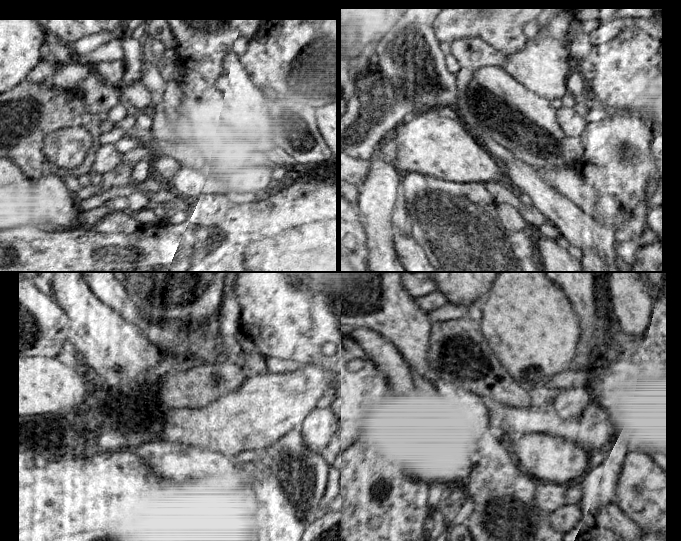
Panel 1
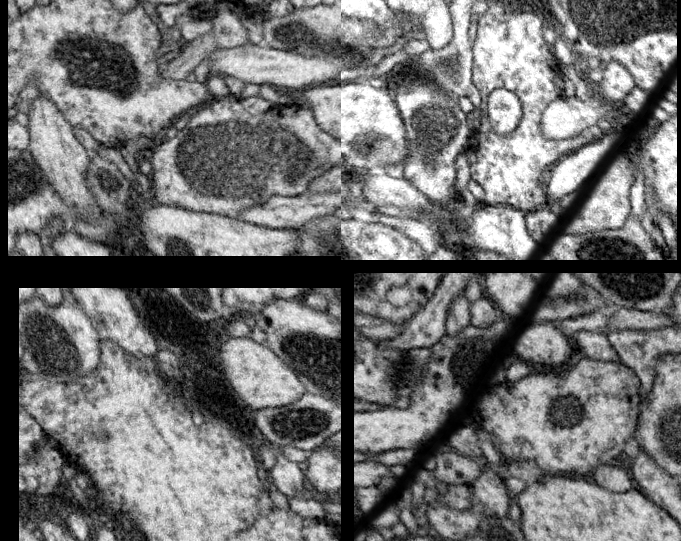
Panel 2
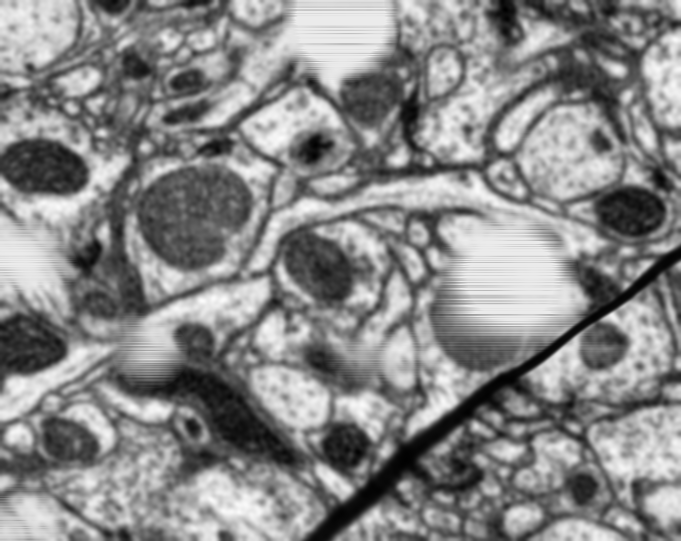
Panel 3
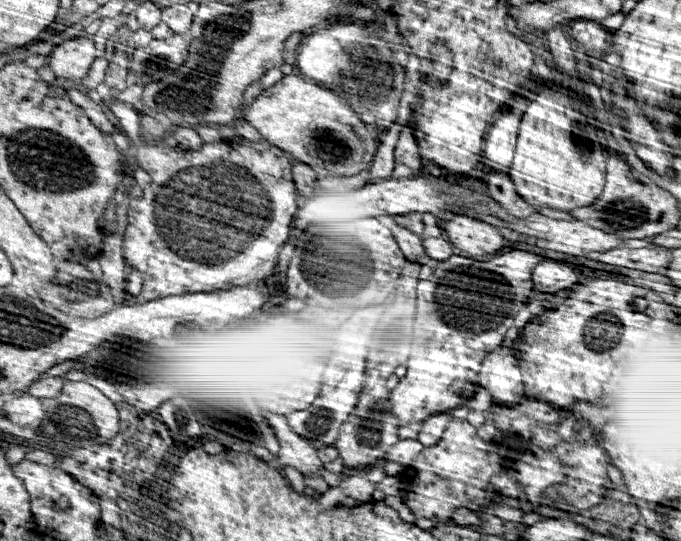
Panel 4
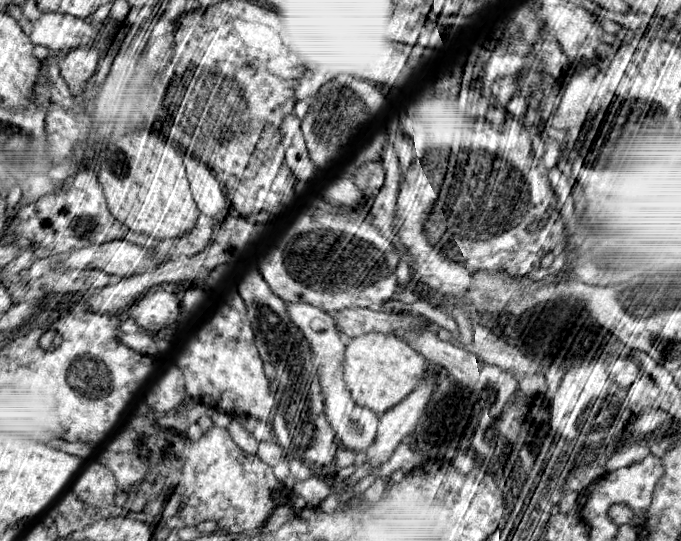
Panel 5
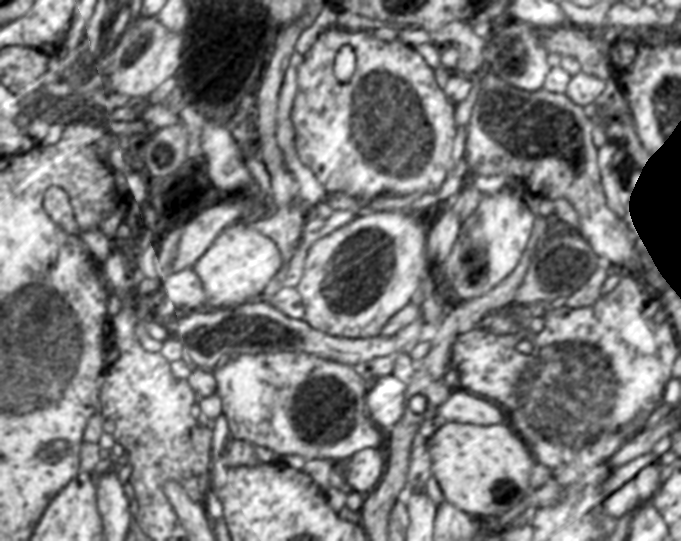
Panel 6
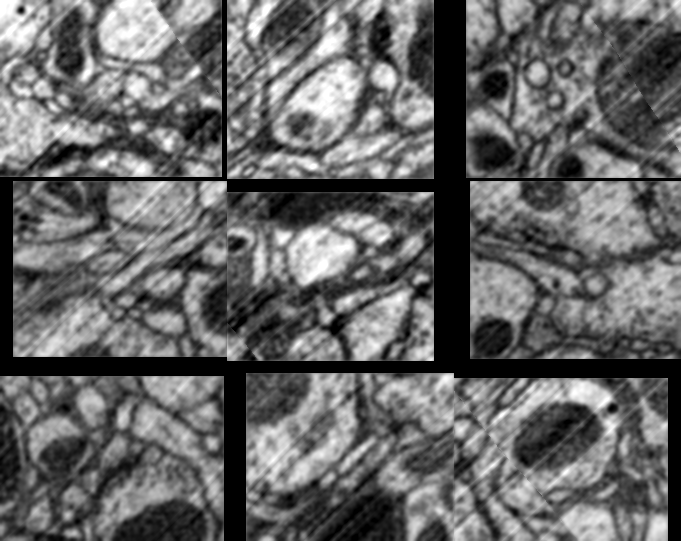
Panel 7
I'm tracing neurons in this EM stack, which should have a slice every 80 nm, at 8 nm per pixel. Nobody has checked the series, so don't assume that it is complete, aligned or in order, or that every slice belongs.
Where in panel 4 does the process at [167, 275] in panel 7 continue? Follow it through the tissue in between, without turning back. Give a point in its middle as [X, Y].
[552, 277]

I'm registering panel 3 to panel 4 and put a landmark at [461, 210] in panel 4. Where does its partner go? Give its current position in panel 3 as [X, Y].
[454, 204]

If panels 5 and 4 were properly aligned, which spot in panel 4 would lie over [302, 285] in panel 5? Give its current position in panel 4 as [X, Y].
[360, 291]

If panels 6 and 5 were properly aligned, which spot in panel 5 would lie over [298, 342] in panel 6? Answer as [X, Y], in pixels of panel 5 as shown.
[260, 308]

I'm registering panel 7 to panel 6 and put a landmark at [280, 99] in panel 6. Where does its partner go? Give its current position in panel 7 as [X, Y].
[298, 496]

